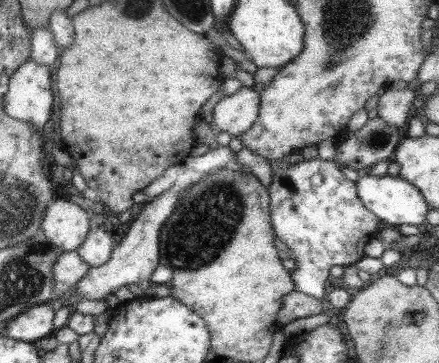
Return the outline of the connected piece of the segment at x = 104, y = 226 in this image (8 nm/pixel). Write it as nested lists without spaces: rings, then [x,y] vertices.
[[[109,212],[92,214],[87,239],[76,250],[77,254],[89,267],[105,265],[120,245],[123,232],[124,229]]]

